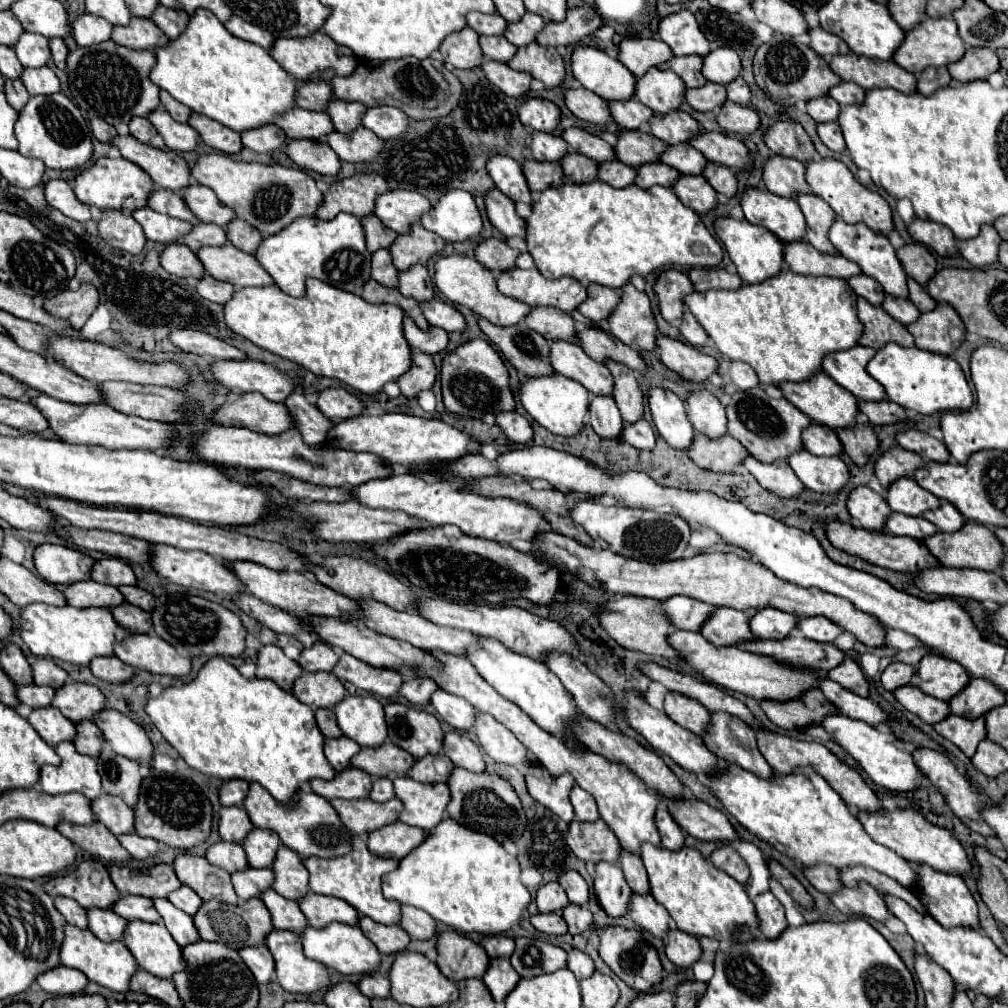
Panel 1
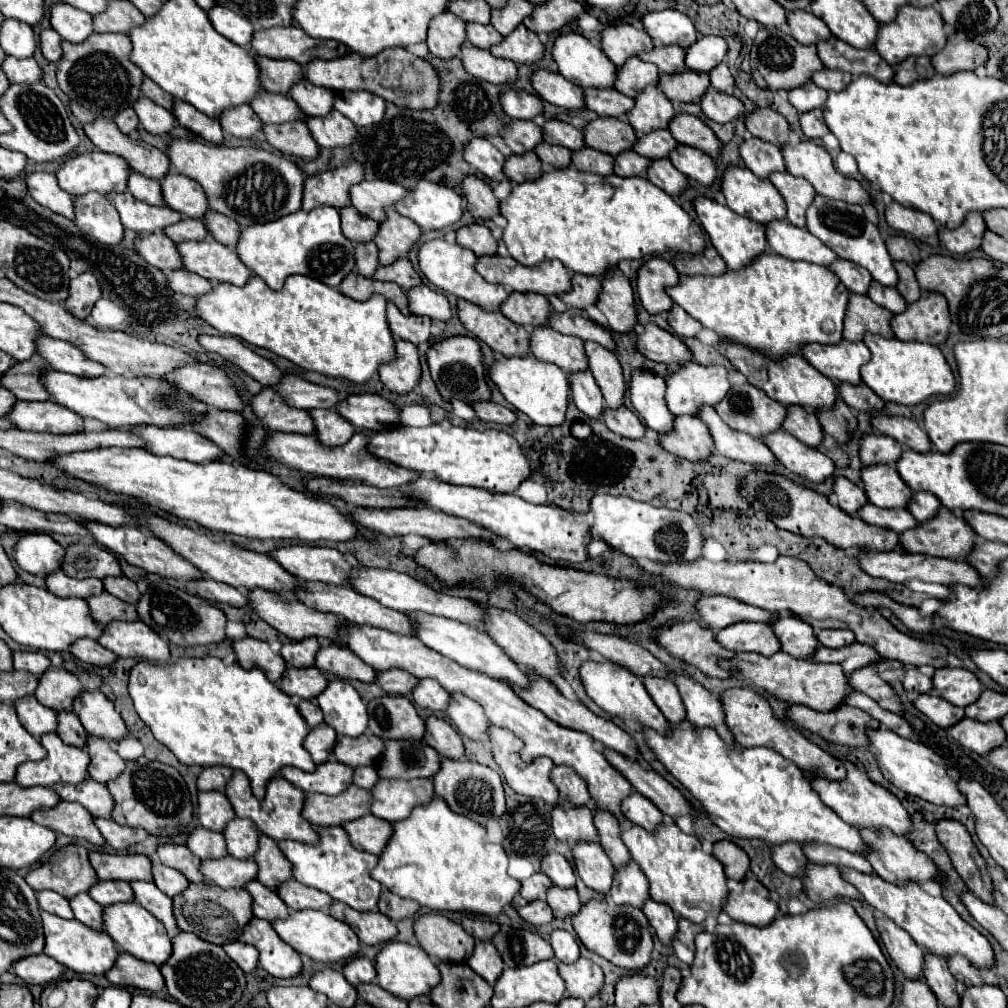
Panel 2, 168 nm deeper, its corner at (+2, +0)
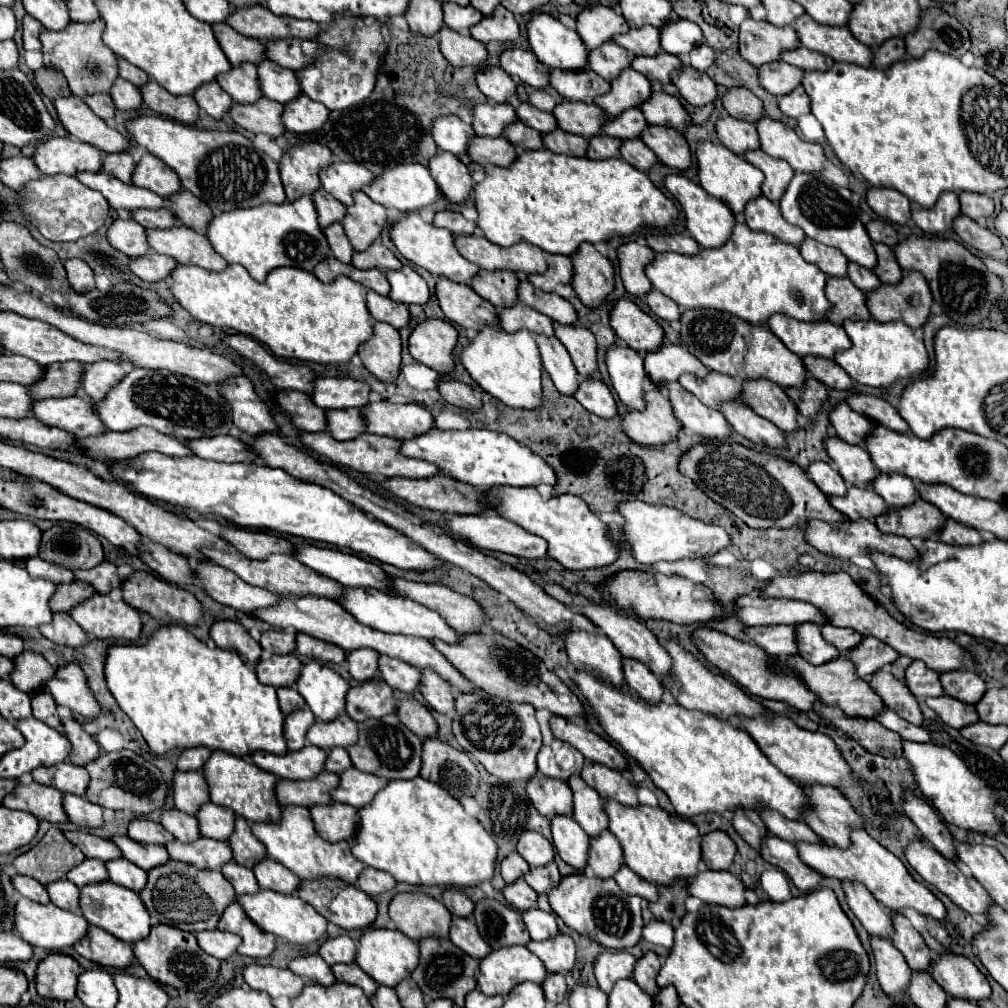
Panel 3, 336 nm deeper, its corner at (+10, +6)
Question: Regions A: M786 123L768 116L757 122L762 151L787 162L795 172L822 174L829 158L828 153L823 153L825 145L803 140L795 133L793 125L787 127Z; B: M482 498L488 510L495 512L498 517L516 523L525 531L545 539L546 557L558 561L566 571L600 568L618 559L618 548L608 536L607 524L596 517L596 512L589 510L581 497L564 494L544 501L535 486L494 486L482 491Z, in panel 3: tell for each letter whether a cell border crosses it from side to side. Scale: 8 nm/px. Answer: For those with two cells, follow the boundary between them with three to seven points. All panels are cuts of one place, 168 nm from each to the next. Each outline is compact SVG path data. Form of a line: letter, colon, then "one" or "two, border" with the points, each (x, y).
A: one
B: one

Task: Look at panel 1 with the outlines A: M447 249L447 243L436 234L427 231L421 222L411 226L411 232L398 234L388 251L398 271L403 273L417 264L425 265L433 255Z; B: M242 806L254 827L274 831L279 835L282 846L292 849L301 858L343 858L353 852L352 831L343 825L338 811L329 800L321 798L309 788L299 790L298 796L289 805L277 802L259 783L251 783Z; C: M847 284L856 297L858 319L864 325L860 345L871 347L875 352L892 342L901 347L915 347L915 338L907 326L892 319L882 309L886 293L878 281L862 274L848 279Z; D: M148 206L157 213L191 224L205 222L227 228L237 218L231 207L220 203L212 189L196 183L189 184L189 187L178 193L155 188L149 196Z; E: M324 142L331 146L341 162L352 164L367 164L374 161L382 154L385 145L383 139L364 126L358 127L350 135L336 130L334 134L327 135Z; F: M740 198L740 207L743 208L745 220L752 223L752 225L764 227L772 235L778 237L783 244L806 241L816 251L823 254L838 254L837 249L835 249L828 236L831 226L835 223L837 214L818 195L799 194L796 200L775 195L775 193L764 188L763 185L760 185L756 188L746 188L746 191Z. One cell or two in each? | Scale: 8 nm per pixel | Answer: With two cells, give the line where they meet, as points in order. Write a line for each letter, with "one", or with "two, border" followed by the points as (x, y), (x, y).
A: one
B: one
C: two, border (856, 297), (862, 296), (870, 304), (881, 307)
D: two, border (180, 192), (188, 209), (198, 221)
E: one
F: two, border (796, 200), (806, 223), (805, 240)

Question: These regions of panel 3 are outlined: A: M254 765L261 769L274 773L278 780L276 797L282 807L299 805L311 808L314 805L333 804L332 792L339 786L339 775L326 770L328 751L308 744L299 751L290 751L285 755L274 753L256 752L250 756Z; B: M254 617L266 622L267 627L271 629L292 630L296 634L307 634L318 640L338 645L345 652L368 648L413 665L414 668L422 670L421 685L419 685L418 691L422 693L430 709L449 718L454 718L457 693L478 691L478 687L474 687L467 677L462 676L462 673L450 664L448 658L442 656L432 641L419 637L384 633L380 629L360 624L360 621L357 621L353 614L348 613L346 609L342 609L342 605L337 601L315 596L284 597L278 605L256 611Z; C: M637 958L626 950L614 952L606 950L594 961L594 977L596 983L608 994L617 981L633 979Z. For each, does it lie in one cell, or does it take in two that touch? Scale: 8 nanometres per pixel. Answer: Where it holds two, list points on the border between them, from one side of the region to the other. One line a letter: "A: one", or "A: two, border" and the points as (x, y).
A: two, border (325, 770), (313, 778), (303, 780), (279, 779)
B: two, border (422, 670), (430, 668), (436, 672), (456, 693)
C: one

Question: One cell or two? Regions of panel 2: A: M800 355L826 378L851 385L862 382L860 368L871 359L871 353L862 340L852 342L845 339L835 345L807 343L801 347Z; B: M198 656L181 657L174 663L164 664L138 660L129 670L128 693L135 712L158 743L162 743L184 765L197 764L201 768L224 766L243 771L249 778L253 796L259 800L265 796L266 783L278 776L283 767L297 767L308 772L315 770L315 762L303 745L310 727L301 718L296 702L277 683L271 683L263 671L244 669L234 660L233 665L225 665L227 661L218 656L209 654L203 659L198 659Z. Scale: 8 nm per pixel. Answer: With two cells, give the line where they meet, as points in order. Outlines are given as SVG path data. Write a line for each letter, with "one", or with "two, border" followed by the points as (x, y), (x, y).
A: one
B: one

